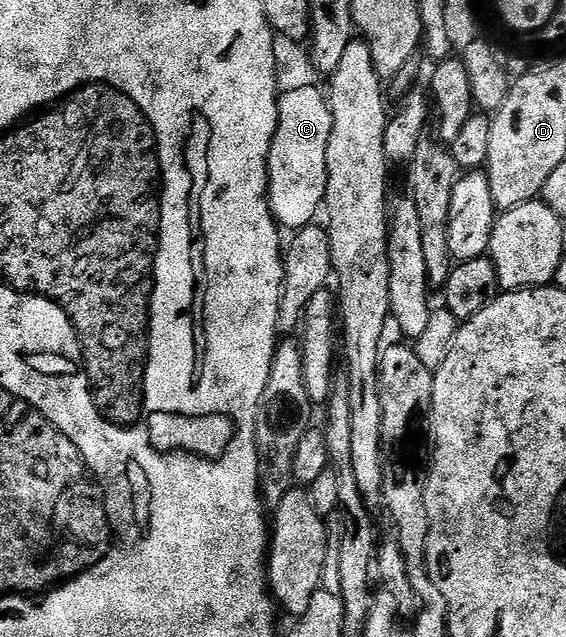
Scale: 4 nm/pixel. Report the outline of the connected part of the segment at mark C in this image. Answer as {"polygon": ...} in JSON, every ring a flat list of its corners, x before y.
{"polygon":[[317,86,280,95,278,128,270,146,268,202,276,223,297,232,314,223,328,186,328,144,333,130,330,101]]}

